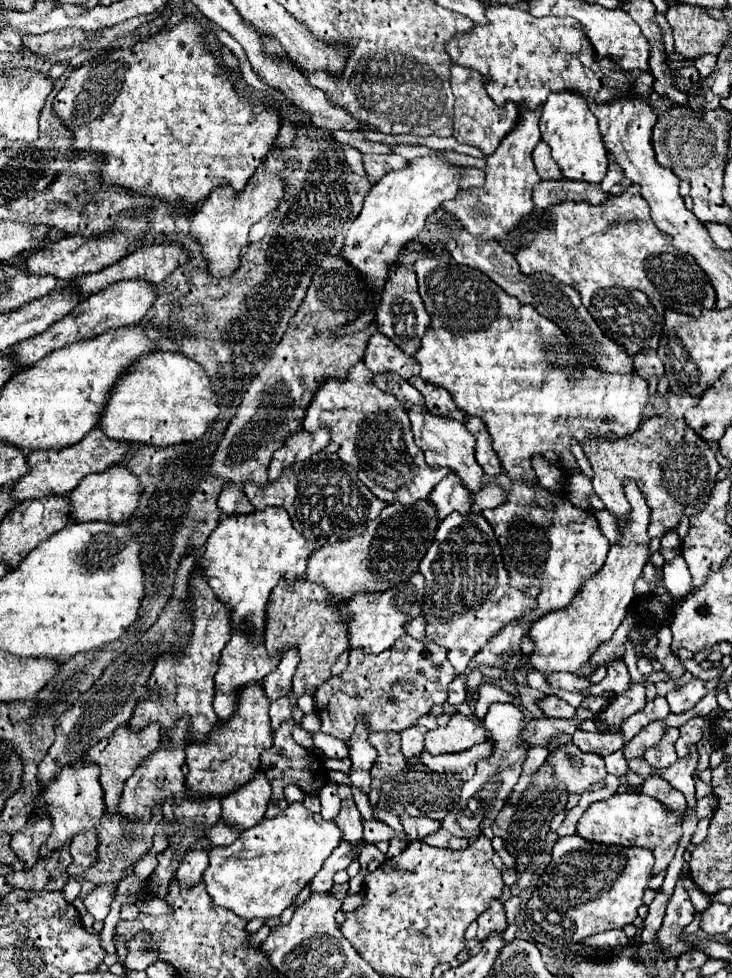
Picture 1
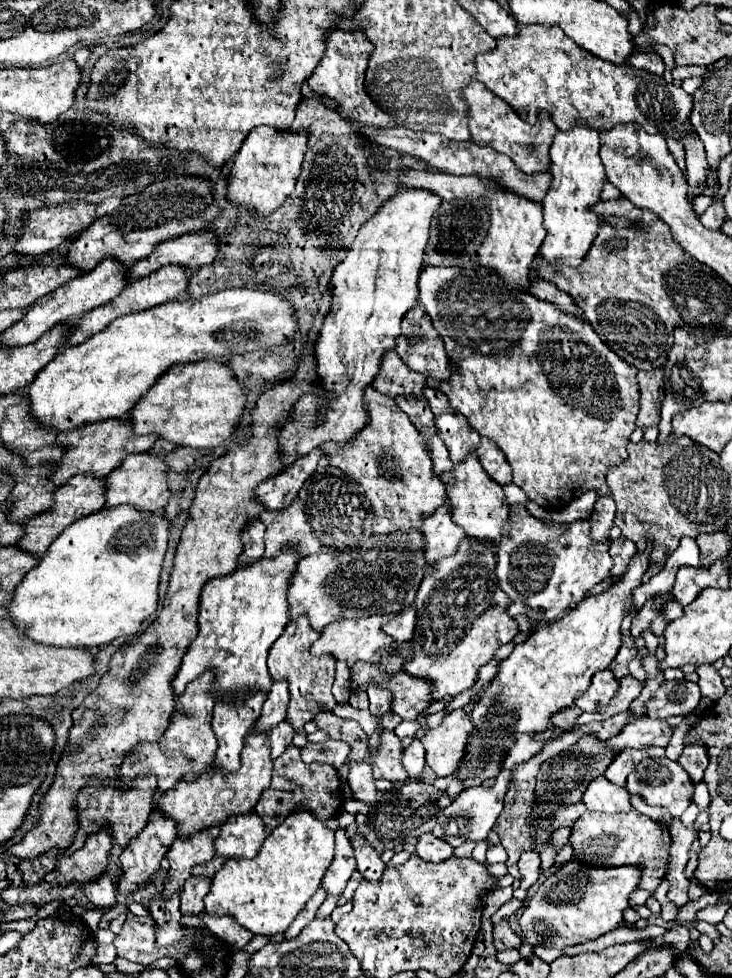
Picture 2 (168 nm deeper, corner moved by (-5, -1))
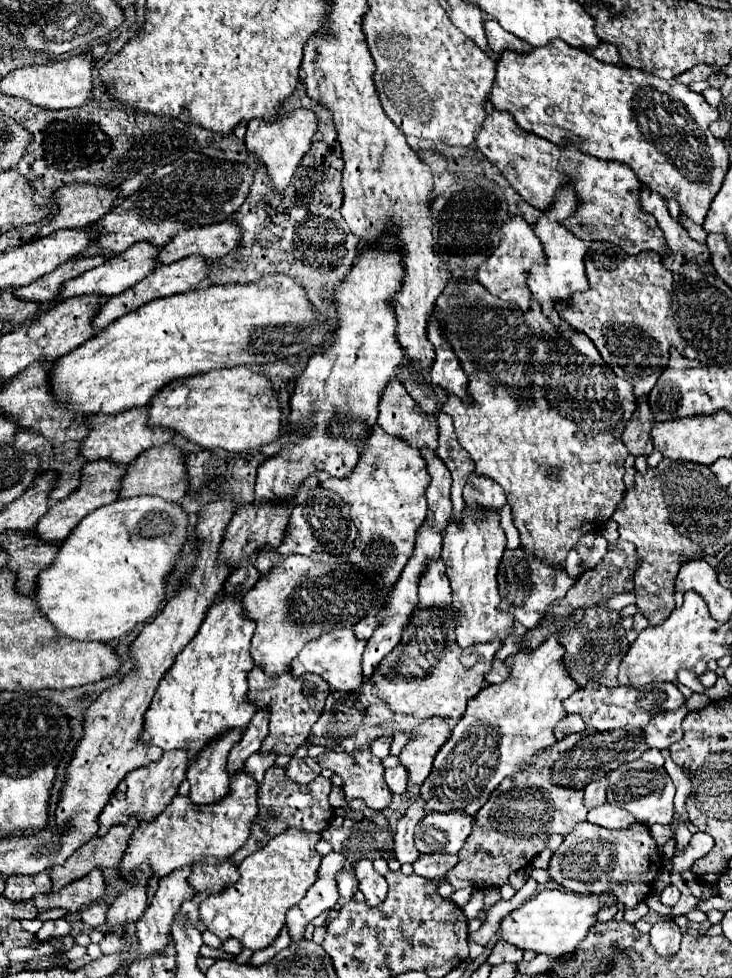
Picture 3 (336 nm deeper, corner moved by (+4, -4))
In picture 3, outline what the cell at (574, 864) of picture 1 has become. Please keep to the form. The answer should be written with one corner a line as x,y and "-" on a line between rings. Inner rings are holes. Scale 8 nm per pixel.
544,889
502,921
502,939
510,945
516,945
518,949
532,949
550,957
574,953
580,941
588,935
588,929
598,923
596,913
610,905
616,905
616,897
610,893
578,895
564,889

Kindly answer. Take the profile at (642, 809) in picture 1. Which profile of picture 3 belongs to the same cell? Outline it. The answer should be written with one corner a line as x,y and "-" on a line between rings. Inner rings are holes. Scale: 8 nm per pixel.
588,821
576,825
550,859
550,877
574,893
610,891
626,907
636,907
652,891
656,875
664,867
664,857
646,825
634,823
628,829
604,829

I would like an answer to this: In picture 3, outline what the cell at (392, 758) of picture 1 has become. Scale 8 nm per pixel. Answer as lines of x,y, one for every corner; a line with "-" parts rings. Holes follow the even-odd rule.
370,747
362,749
360,753
336,753
329,749
326,751
331,752
320,754
318,761
324,769
330,769
342,777
342,789
344,789
348,801
354,797
362,797
366,801
366,805
372,809
384,809
390,803
392,793
388,793
388,785
384,785
384,765
378,757
372,755

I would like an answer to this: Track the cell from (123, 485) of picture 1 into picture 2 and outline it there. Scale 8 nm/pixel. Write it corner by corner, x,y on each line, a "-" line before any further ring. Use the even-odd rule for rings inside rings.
147,452
143,454
129,454
125,462
113,470
107,480
109,480
109,490
107,490
107,508
109,506
119,506
119,504
133,504
139,510
149,510
149,512
159,512
167,506
167,472
169,466
161,456
151,456

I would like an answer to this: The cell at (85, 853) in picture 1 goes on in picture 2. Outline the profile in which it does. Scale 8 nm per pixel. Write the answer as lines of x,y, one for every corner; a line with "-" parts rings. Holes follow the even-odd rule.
103,874
97,880
93,880
89,884
83,884
83,892
95,908
109,910
117,904
117,890
115,890
115,884
109,878
109,874

